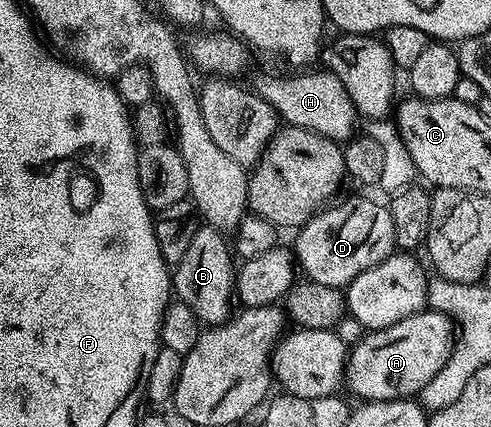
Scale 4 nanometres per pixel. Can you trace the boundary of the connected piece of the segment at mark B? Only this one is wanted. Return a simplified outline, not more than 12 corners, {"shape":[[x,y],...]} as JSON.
{"shape":[[217,226],[196,229],[173,290],[200,323],[226,322],[233,250]]}

